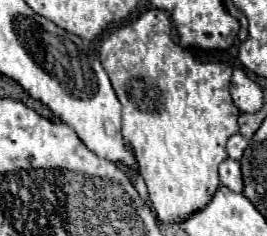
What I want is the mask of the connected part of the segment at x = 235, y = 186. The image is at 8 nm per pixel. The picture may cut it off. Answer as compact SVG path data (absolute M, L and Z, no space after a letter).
M226 159L220 163L220 183L224 187L228 187L234 193L242 193L244 191L244 183L242 183L242 173L240 173L240 163L234 159Z

